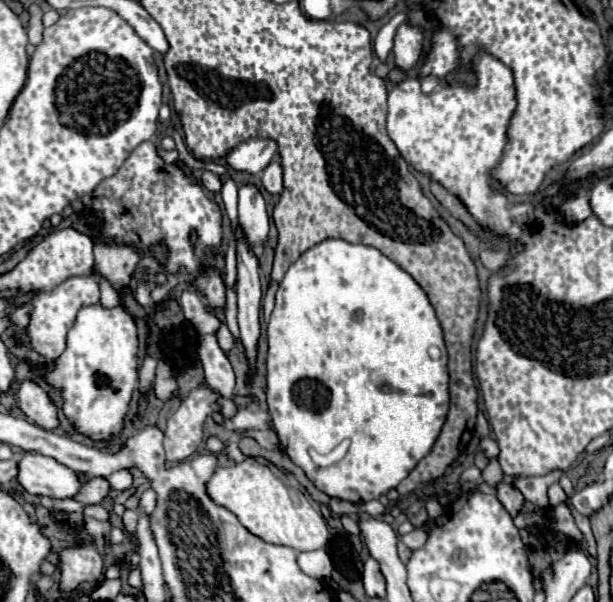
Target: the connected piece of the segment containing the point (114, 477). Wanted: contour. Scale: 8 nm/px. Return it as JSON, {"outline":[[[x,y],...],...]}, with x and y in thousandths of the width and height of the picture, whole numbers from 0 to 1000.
{"outline":[[[199,779],[199,782],[189,782],[189,786],[183,786],[183,789],[176,792],[176,799],[179,799],[179,806],[183,806],[186,812],[192,812],[192,816],[202,816],[202,812],[209,812],[209,809],[215,806],[215,789],[212,789],[212,782]]]}

